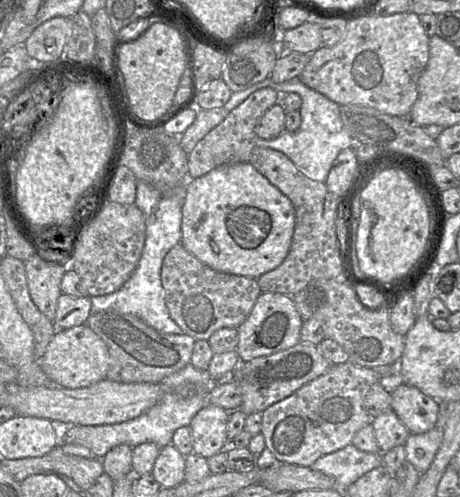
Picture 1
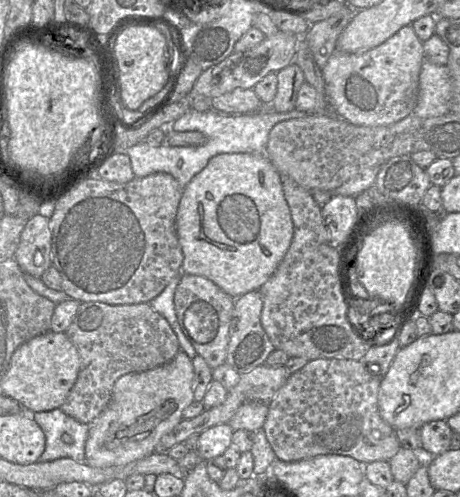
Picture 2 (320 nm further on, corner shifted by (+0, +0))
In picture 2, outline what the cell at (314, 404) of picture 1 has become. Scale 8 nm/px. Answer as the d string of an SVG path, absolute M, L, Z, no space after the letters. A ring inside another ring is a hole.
M338 358L309 360L300 370L290 374L269 403L262 427L277 458L284 462L295 462L336 454L350 456L363 464L389 461L400 449L400 444L396 431L382 419L379 412L378 391L381 379L371 374L367 365L361 361Z

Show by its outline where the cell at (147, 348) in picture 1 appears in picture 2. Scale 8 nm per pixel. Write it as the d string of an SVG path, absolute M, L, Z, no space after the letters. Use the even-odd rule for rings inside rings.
M99 301L81 302L65 333L77 348L81 364L76 382L59 408L65 414L86 424L95 420L108 406L114 384L121 376L164 365L170 362L181 349L168 321L148 303L110 305Z

